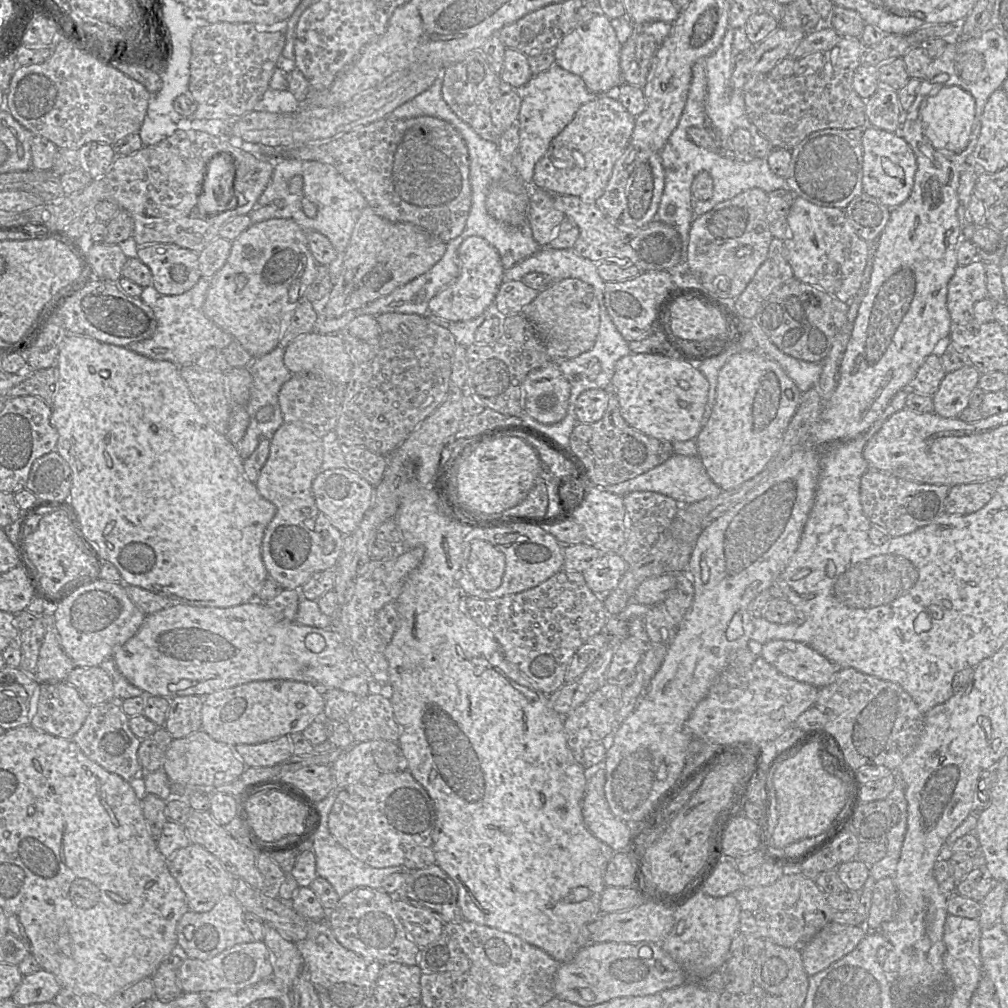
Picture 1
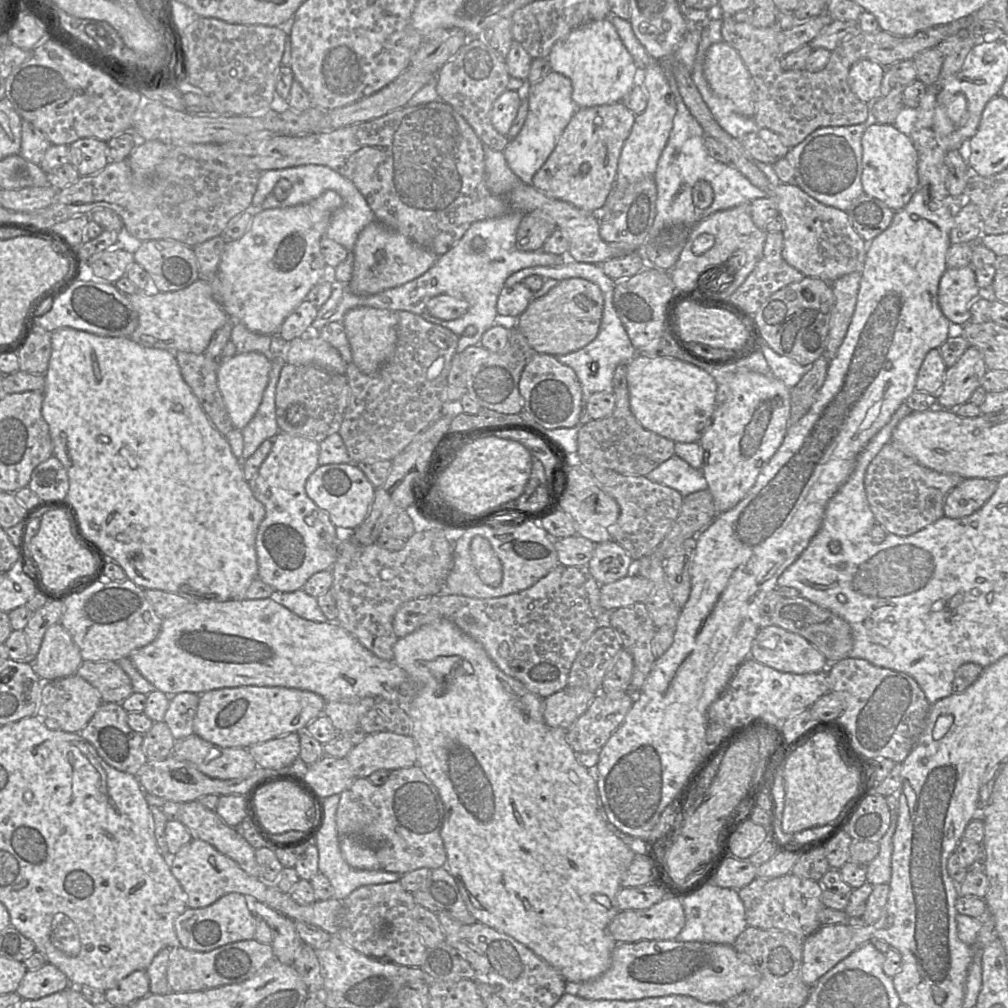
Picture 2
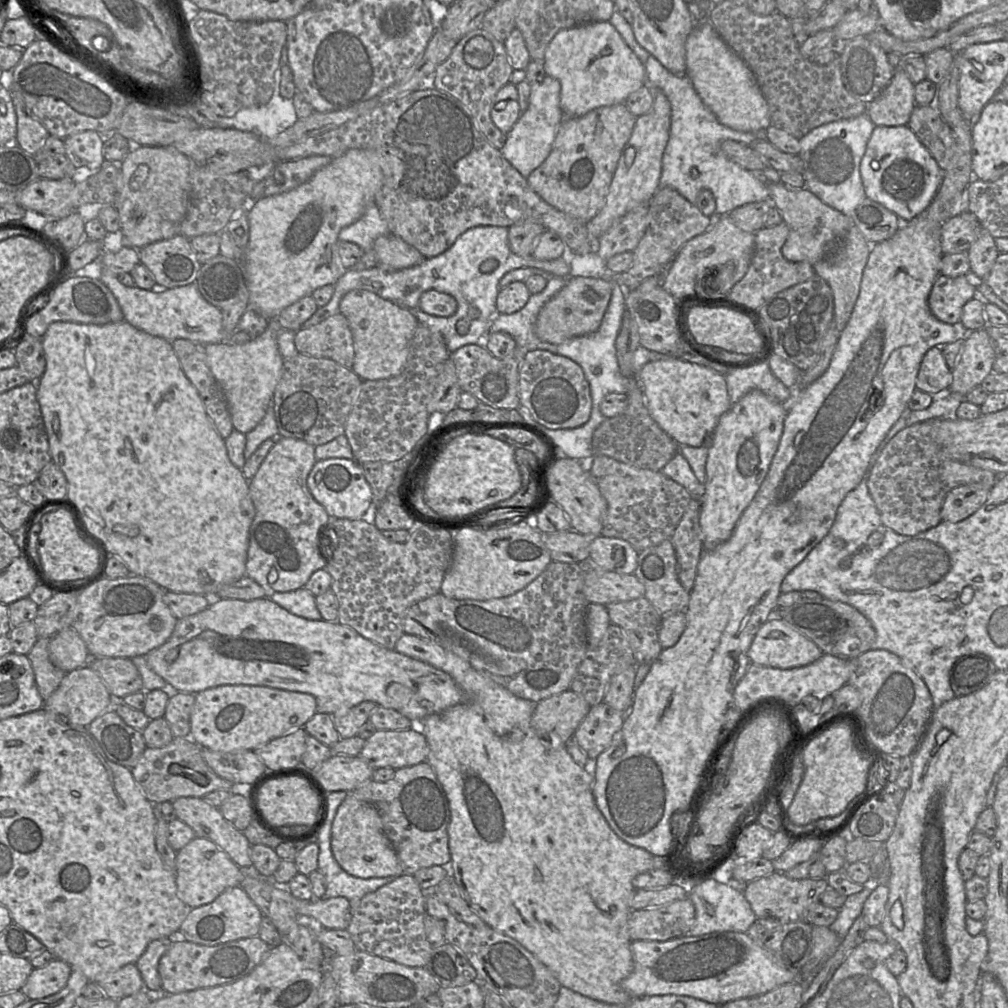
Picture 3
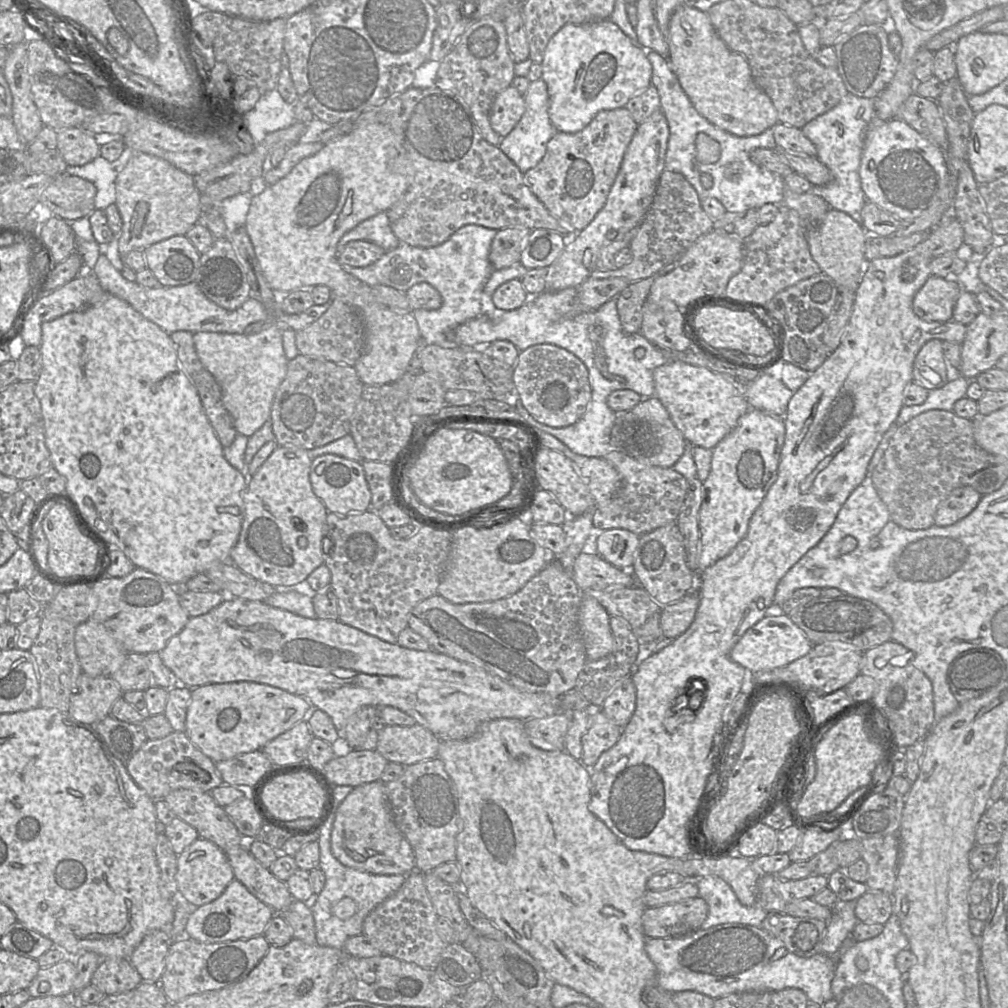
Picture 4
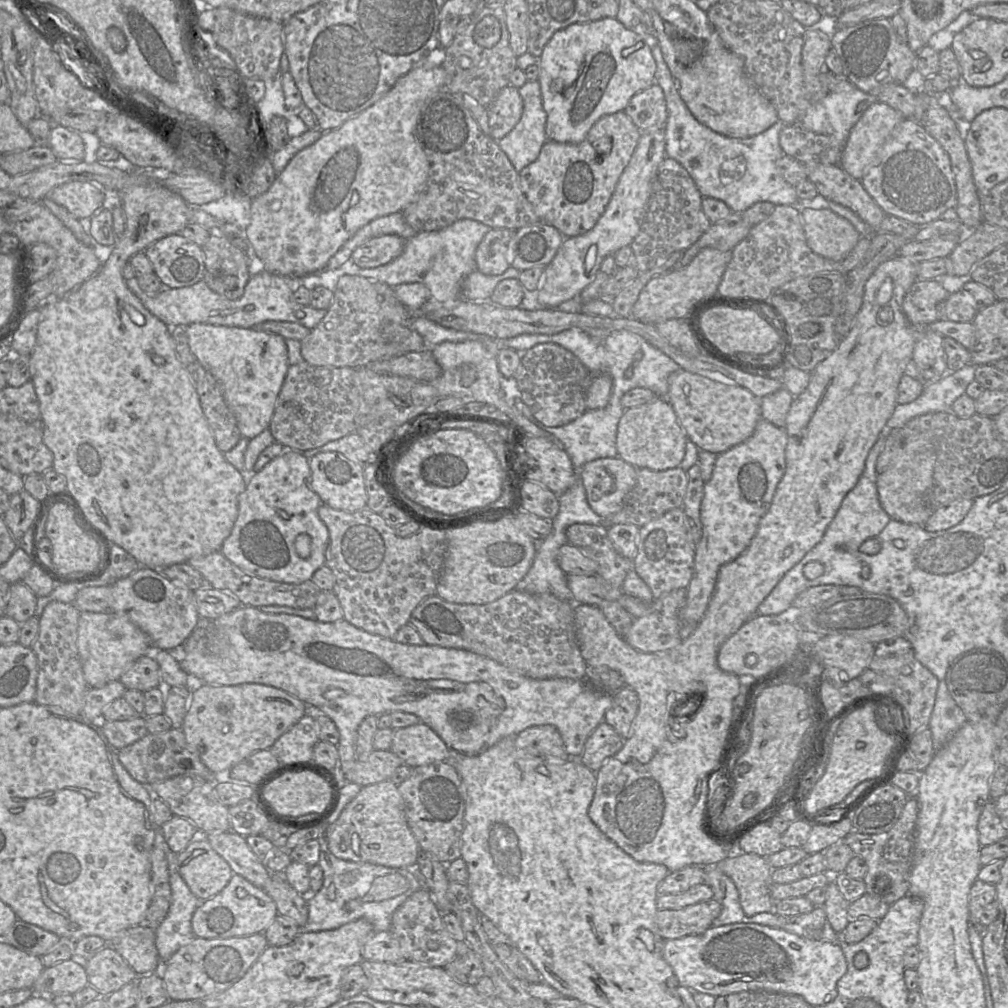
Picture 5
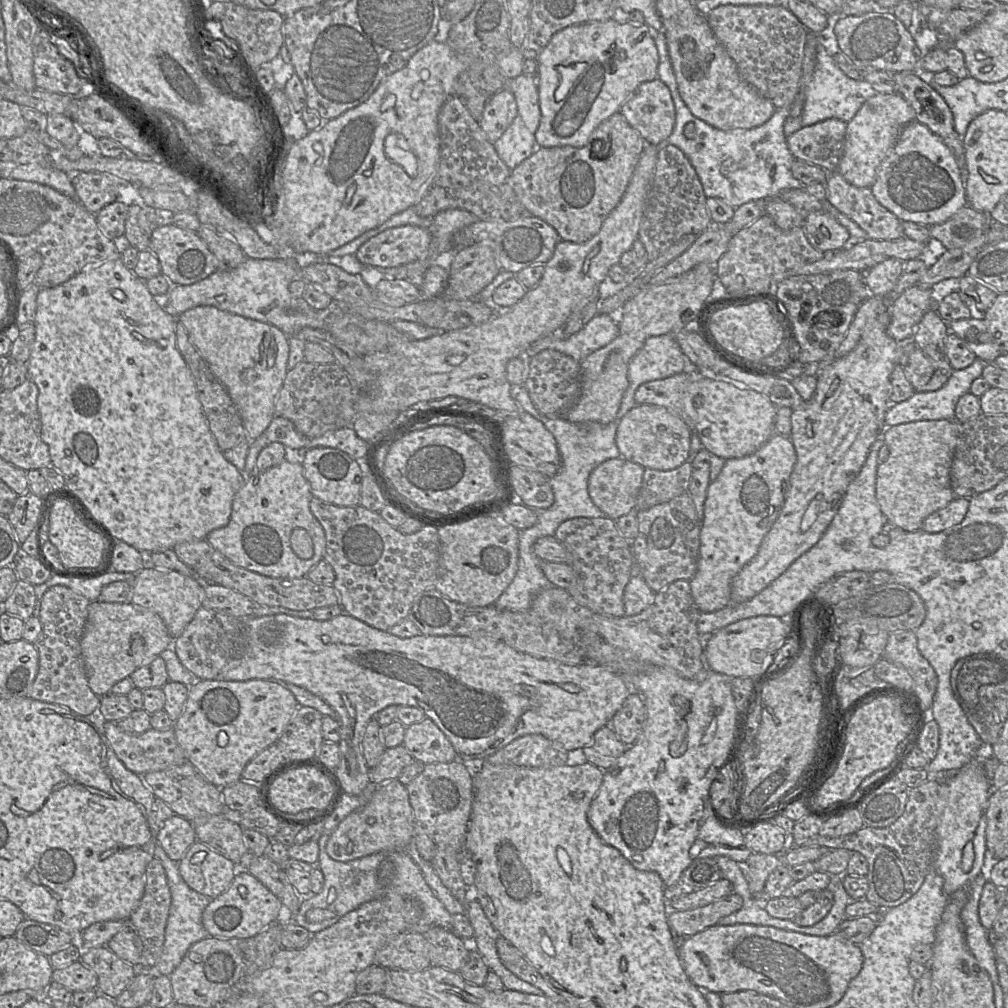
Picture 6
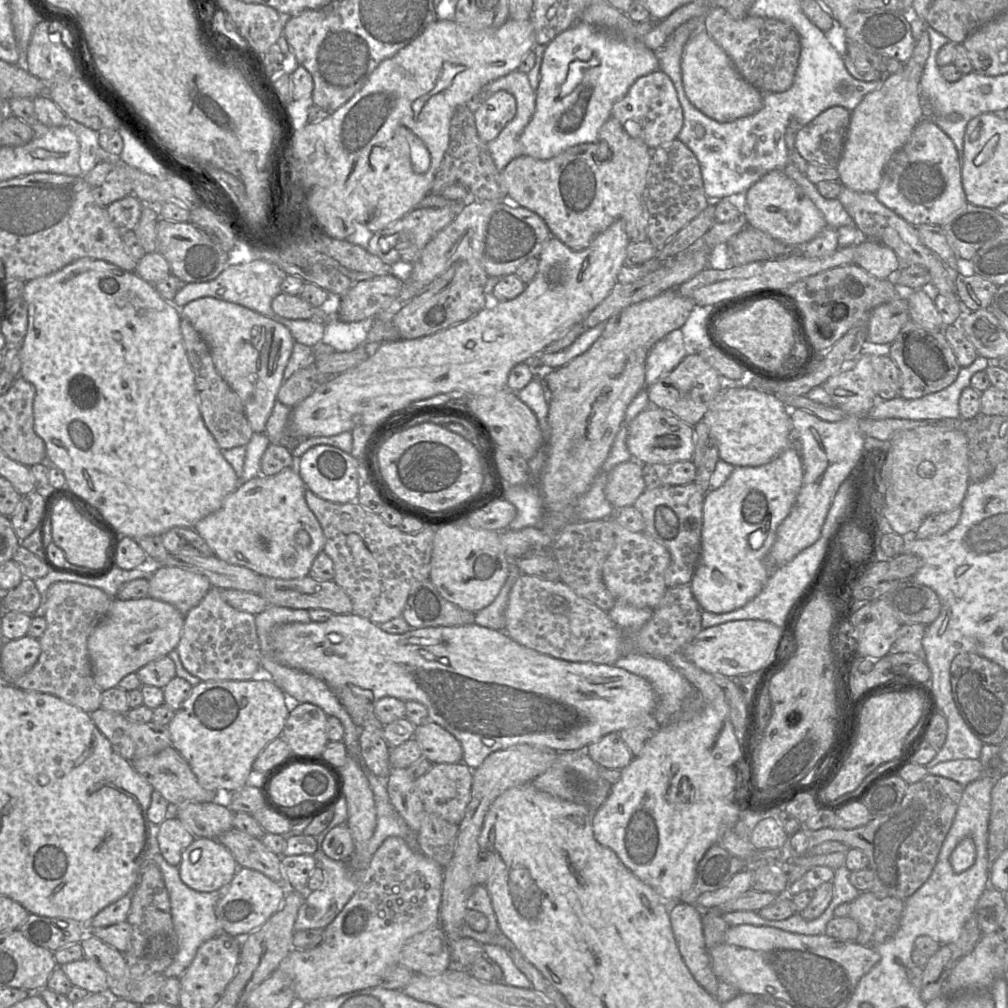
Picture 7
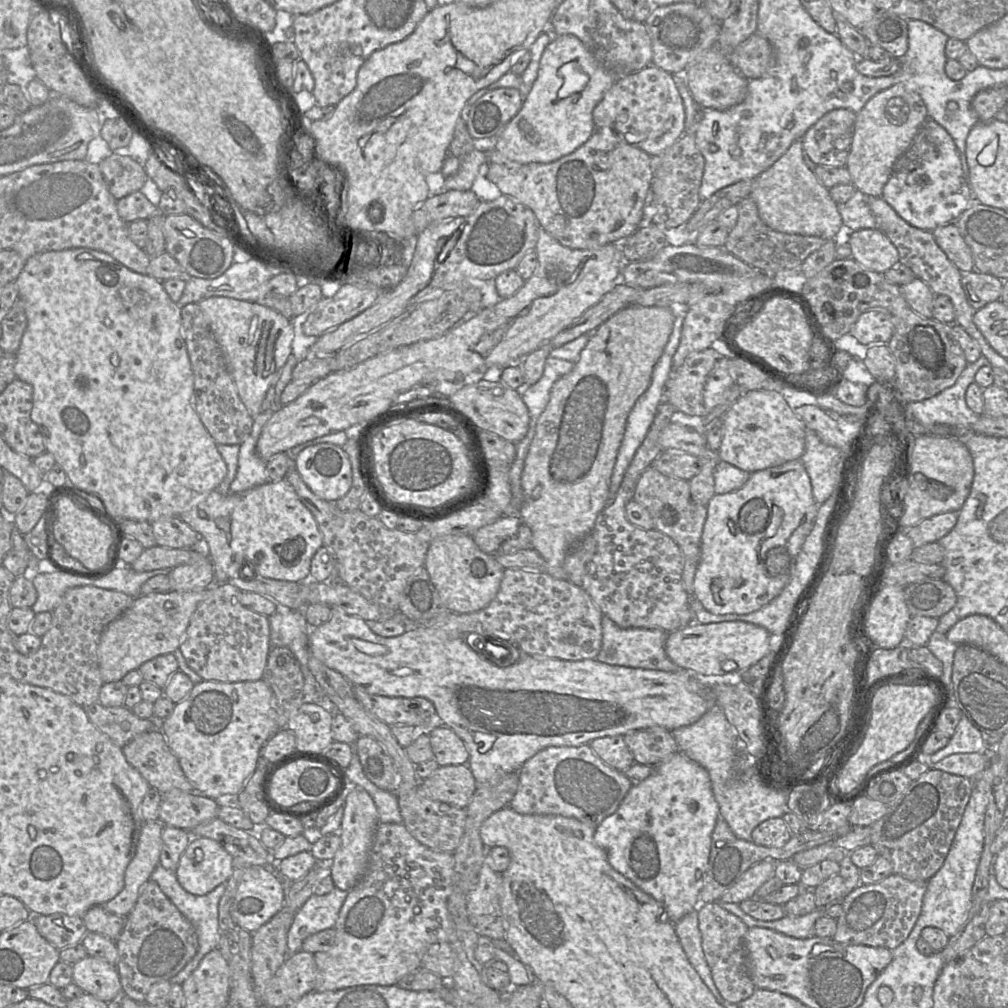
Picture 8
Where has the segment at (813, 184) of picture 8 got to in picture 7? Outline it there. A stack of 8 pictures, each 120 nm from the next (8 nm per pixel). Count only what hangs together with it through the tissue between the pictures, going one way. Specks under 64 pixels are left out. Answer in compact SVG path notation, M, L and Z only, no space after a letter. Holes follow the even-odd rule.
M783 170L767 173L745 194L732 195L727 199L746 217L747 226L756 228L789 246L804 247L827 227L820 210Z

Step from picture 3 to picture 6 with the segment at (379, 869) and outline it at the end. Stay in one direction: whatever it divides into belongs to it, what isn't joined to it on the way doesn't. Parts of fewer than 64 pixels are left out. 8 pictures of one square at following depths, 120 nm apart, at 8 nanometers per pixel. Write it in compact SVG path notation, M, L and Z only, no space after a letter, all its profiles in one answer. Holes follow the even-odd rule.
M398 779L384 780L370 800L346 816L333 830L326 852L335 861L347 862L380 851L399 851L413 841L413 809L408 792Z

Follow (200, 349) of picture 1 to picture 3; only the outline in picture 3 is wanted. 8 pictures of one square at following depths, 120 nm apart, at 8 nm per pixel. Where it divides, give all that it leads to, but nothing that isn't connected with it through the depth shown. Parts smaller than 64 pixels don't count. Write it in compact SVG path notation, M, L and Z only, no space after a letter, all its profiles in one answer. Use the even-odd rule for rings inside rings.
M103 268L100 280L117 299L124 320L153 336L162 337L170 342L183 338L207 345L224 343L232 334L224 329L222 312L202 296L196 282L172 289L145 290L137 286L123 285L117 275Z

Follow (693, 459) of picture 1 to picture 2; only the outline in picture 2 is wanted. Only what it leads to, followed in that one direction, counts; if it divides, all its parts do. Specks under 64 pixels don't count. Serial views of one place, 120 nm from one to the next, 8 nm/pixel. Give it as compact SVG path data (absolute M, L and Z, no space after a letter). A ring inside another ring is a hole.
M676 454L648 473L646 477L655 483L677 490L683 497L708 489L701 469L693 468Z

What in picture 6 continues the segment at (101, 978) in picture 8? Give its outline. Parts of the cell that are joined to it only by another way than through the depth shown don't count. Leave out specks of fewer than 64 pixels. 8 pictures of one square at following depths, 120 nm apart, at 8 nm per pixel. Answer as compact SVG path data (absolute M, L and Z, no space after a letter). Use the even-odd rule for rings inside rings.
M75 961L65 967L54 969L52 981L72 992L97 990L96 973L82 961Z

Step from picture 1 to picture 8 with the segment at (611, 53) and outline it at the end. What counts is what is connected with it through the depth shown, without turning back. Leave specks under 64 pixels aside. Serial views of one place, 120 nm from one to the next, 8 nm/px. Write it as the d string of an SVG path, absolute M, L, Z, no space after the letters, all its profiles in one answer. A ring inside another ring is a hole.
M553 36L542 55L538 77L528 91L521 109L494 139L497 157L509 163L528 164L551 163L570 155L595 132L593 110L618 77L618 74L606 69L576 36Z

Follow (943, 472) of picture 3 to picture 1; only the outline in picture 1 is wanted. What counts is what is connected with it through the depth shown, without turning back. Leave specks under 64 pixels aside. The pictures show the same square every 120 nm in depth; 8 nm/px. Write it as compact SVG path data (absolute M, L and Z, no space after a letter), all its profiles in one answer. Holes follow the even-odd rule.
M870 468L862 476L860 485L865 515L890 537L910 534L933 523L945 513L945 500L949 490L947 485L917 483Z

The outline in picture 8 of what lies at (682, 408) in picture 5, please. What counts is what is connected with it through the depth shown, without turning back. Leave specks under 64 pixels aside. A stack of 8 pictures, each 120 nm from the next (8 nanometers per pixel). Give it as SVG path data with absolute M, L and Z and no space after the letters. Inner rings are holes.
M751 390L743 392L743 394L734 402L731 408L722 417L718 419L722 419L724 424L724 435L720 448L718 449L718 451L713 451L708 447L707 439L705 438L705 443L707 445L706 449L709 450L711 453L716 452L720 460L728 462L746 472L754 473L755 471L781 465L790 460L800 459L805 451L806 426L804 422L790 408L784 397L779 392L770 390Z

